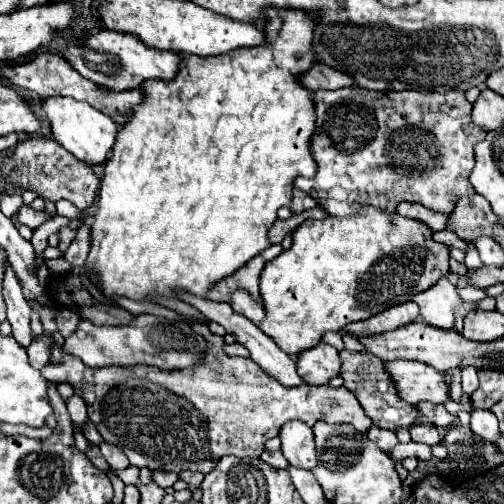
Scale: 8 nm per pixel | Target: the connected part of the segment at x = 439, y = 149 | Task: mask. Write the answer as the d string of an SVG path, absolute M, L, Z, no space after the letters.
M356 85L336 91L314 93L316 131L310 141L312 157L318 171L312 179L298 177L294 187L306 191L330 215L344 217L356 213L356 205L368 203L396 209L402 201L422 203L428 209L452 213L456 201L464 195L474 195L468 175L474 169L474 145L486 137L470 119L472 103L462 91L422 93L422 91L368 91Z

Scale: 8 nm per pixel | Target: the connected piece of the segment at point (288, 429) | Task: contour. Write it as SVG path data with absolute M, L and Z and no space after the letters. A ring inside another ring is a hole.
M290 421L280 429L282 453L290 465L300 469L316 467L314 453L314 431L304 421Z

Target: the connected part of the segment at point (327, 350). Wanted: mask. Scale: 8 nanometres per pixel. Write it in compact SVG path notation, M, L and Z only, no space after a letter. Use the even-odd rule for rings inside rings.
M318 343L300 353L298 357L298 373L306 379L308 385L324 385L328 379L336 377L340 371L340 357L336 347Z

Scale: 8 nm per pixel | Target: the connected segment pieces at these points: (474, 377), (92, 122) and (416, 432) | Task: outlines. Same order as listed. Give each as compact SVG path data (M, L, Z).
M474 367L462 369L462 391L466 395L472 395L478 387L478 371Z
M52 97L44 101L44 113L50 121L54 139L68 149L76 159L90 163L90 165L102 165L108 159L108 153L112 151L116 137L118 137L118 125L108 115L94 109L90 103L76 101L72 97Z
M414 425L410 429L410 435L412 435L412 441L416 443L428 443L428 445L440 443L440 435L434 425Z

